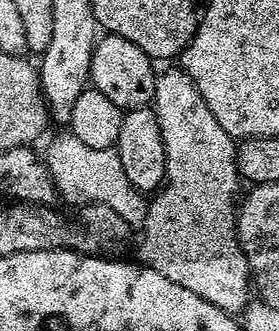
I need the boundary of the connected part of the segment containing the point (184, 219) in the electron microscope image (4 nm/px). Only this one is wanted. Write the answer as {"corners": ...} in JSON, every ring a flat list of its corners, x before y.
{"corners":[[173,67,166,73,157,73,151,108,159,119,159,131,165,144,167,180,163,191,148,202,145,210,145,234,141,237,140,260,148,269,159,271,159,275,171,279,171,283,179,283,179,287,195,291,202,302,215,303,215,307,219,307,224,313,240,314,251,300,251,278,248,261,237,237,239,174,235,138,227,135,223,127,219,127,219,119,211,115,211,107,207,107,203,95,199,95,191,79,180,67]]}

